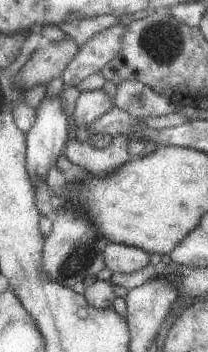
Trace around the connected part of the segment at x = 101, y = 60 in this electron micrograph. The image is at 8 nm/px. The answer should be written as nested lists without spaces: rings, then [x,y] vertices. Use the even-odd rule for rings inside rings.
[[[118,23],[95,34],[88,39],[63,67],[60,79],[63,86],[76,86],[90,74],[99,72],[100,68],[113,62],[122,45],[122,36],[126,26]]]

